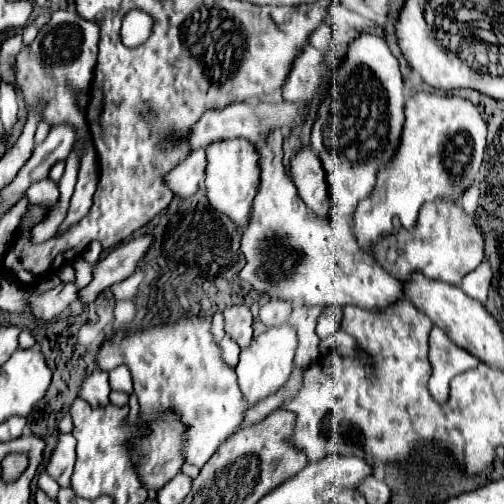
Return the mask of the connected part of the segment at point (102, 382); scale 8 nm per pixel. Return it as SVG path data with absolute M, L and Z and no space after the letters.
M95 370L93 374L89 374L81 386L79 396L83 400L87 400L93 408L99 406L107 406L109 404L109 394L111 394L111 386L109 386L109 374L103 370Z

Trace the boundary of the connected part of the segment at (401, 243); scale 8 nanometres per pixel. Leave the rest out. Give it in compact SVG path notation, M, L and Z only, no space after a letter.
M447 200L425 204L419 212L417 228L410 231L401 228L398 218L394 224L397 230L389 235L385 244L381 244L381 252L377 252L375 260L401 282L405 282L411 272L421 270L427 278L459 284L465 274L483 262L483 238L477 222L475 218L467 216L459 204L451 204Z

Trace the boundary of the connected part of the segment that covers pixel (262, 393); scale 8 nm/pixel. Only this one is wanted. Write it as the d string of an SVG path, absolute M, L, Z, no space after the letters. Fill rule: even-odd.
M283 322L281 326L269 328L267 332L259 334L249 348L241 350L239 364L237 364L235 372L237 372L239 388L251 404L257 404L259 400L267 398L269 394L275 394L285 384L285 380L289 378L289 374L293 370L293 358L295 358L297 344L299 344L297 330L291 324Z

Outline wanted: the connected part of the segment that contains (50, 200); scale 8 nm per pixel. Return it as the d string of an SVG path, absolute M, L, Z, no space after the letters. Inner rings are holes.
M43 178L29 187L26 196L31 204L49 204L53 208L59 198L59 188L51 178Z

